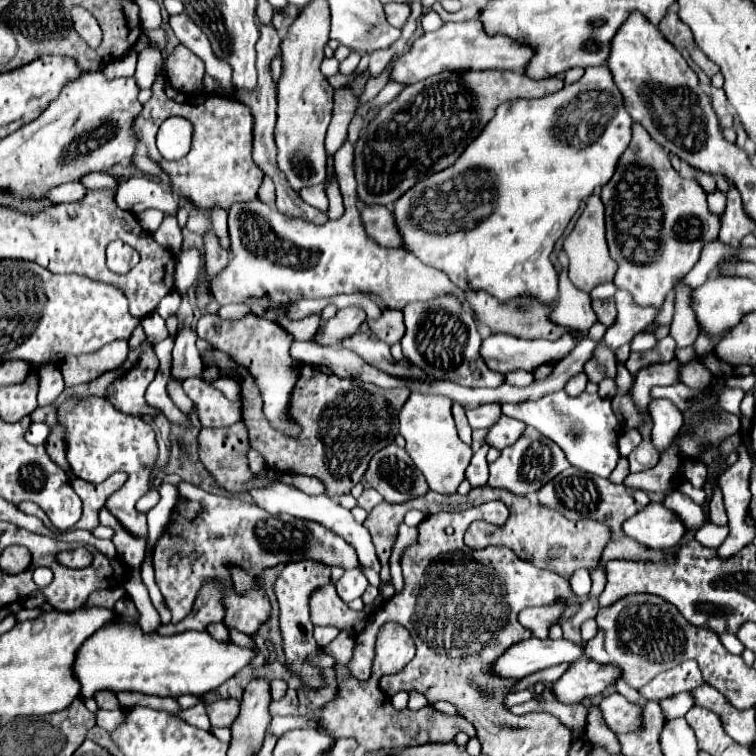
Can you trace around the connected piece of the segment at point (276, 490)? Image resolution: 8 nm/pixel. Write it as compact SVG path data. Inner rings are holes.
M271 482L263 488L253 488L251 492L251 498L257 506L265 508L269 514L291 514L295 518L307 518L307 520L313 520L313 522L323 522L323 526L331 526L331 530L335 530L339 536L343 536L355 550L357 550L357 556L359 556L359 562L373 568L375 572L379 572L381 564L379 564L379 558L375 554L375 546L371 542L371 536L369 536L369 530L363 526L363 524L357 524L351 516L349 510L341 508L333 498L329 496L307 496L305 492L297 490L295 486L291 484L283 484L283 482Z

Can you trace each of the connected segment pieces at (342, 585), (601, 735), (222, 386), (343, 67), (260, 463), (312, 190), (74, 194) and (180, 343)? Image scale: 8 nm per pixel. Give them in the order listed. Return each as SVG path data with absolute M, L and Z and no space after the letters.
M349 570L337 582L337 594L341 596L341 600L351 602L351 600L363 596L367 584L369 584L367 578L363 578L363 574L359 574L359 570Z
M597 706L589 708L585 738L591 742L591 746L601 746L601 748L605 748L609 754L621 754L621 744L619 744L617 736L611 734L611 732L603 726L603 722L599 722L599 708L597 708Z
M221 378L217 382L213 382L213 386L217 390L221 390L223 394L227 394L227 398L241 398L241 386L235 380L229 378Z
M351 52L351 54L349 54L349 56L339 64L339 72L341 72L341 74L351 74L351 72L357 68L359 60L361 60L361 54Z
M249 450L249 468L253 474L259 474L265 470L265 460L261 458L261 454L257 454L257 450Z
M325 182L316 185L315 187L305 187L299 191L299 196L309 205L314 206L322 212L327 212L329 202L325 192Z
M65 182L65 184L59 184L59 186L51 188L51 190L47 190L45 198L59 204L59 202L77 202L79 198L83 198L83 194L85 194L83 184L79 184L79 182Z
M185 328L175 336L175 348L173 348L173 362L171 362L171 378L173 380L185 380L191 376L201 376L203 360L199 356L199 350L195 346L197 334L191 328Z

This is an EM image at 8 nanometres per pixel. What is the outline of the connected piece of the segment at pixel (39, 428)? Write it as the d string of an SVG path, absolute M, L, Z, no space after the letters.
M33 422L29 426L29 430L25 432L25 440L29 444L45 444L47 436L49 436L49 426L47 424L37 424L37 422Z

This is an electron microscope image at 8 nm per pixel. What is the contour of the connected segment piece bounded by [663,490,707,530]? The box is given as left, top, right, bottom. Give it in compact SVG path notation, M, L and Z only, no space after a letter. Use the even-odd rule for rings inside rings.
M673 490L671 494L667 494L665 502L667 508L671 508L687 526L687 530L693 530L697 526L703 526L707 522L707 514L701 510L701 506L697 506L689 496Z

